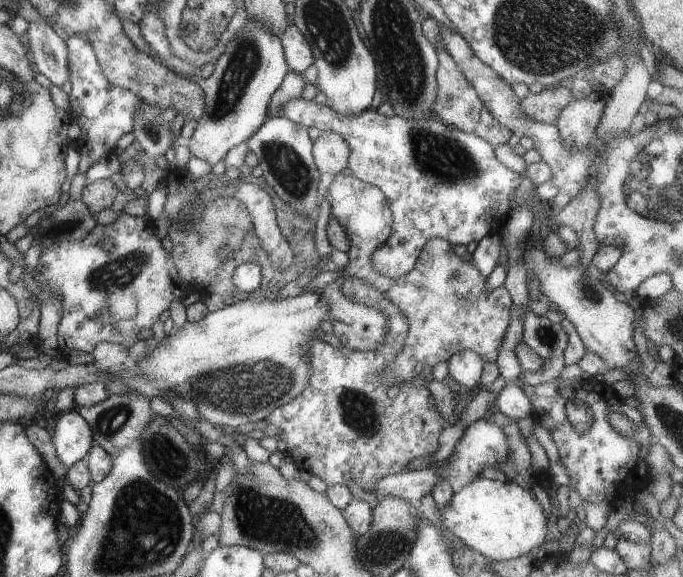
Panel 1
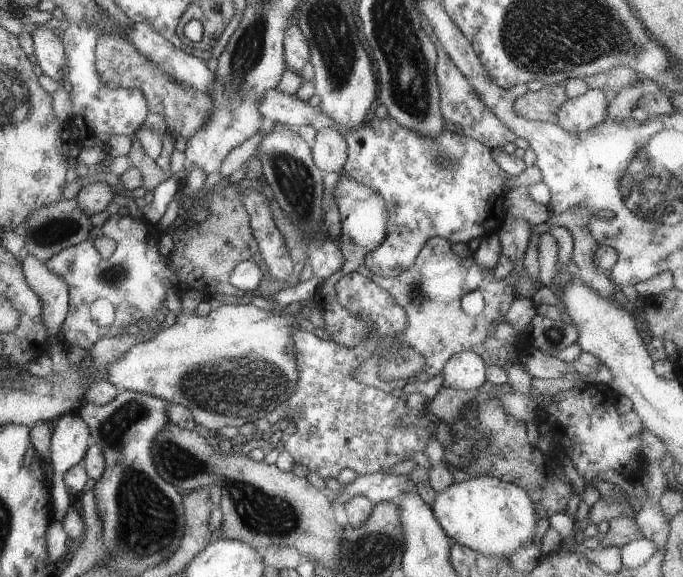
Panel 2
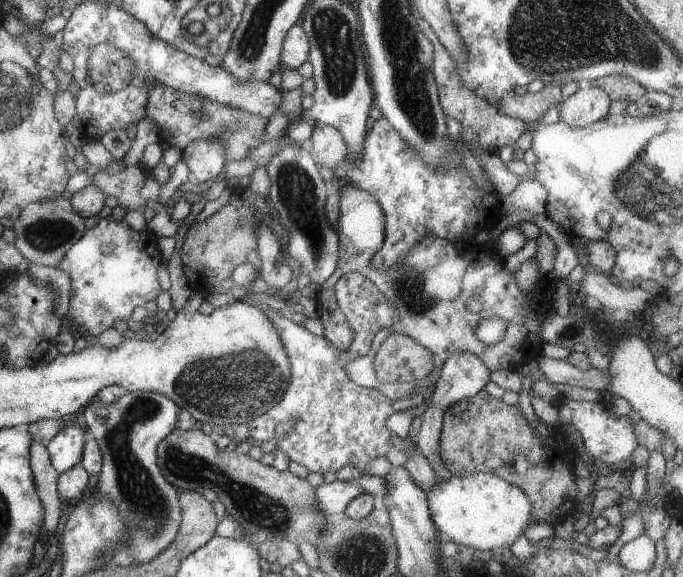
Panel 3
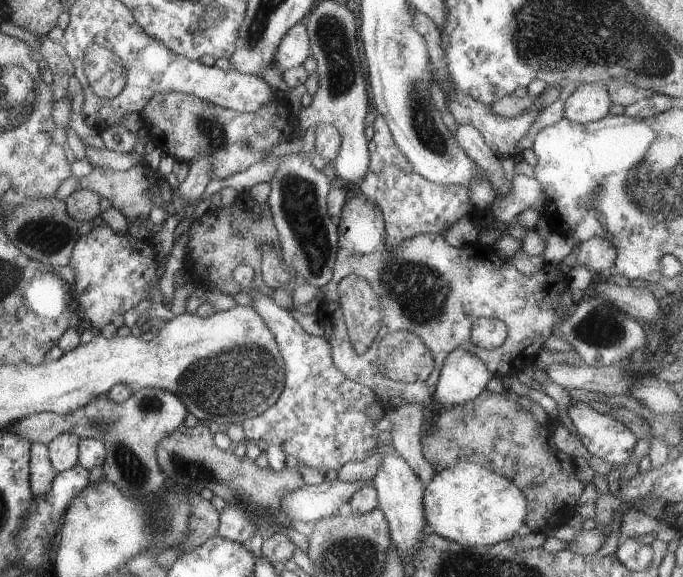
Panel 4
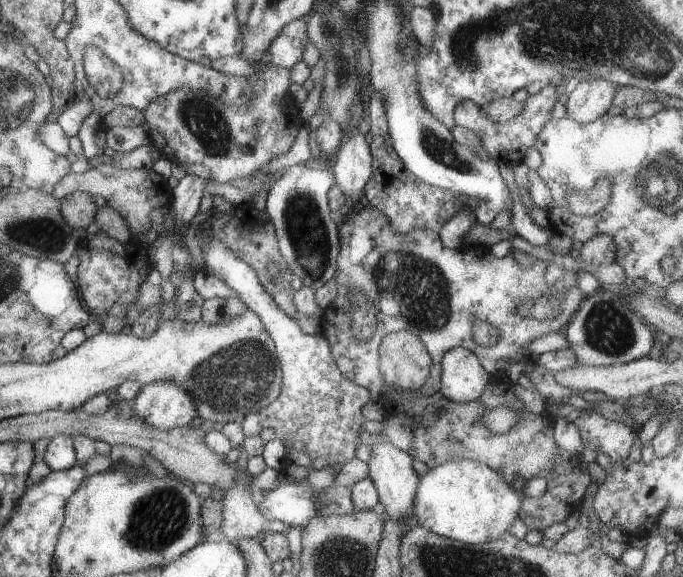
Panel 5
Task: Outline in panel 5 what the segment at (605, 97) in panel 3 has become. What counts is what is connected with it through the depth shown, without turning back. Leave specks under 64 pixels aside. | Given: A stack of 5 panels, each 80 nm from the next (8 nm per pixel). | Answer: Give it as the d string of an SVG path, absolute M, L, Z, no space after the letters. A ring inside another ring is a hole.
M604 79L580 81L565 104L566 117L577 123L594 122L613 105L617 85Z

